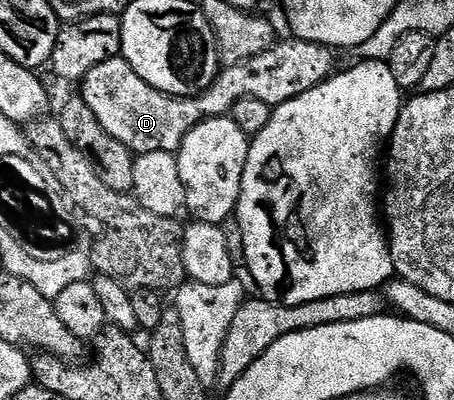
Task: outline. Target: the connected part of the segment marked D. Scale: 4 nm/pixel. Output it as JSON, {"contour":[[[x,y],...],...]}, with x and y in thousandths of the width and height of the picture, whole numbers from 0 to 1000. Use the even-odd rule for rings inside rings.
{"contour":[[[632,95],[619,108],[617,100],[601,105],[599,120],[586,133],[568,133],[568,143],[496,165],[463,223],[419,248],[394,248],[339,223],[313,203],[313,193],[304,193],[304,183],[295,183],[291,165],[269,143],[207,163],[207,173],[198,173],[174,210],[172,238],[189,253],[189,263],[198,263],[207,293],[216,293],[216,313],[225,313],[251,353],[269,353],[293,390],[388,383],[401,353],[410,353],[410,333],[419,333],[419,323],[456,298],[509,290],[515,263],[524,263],[533,243],[568,243],[568,253],[586,253],[606,273],[731,195],[742,175],[733,120],[672,98]]]}

